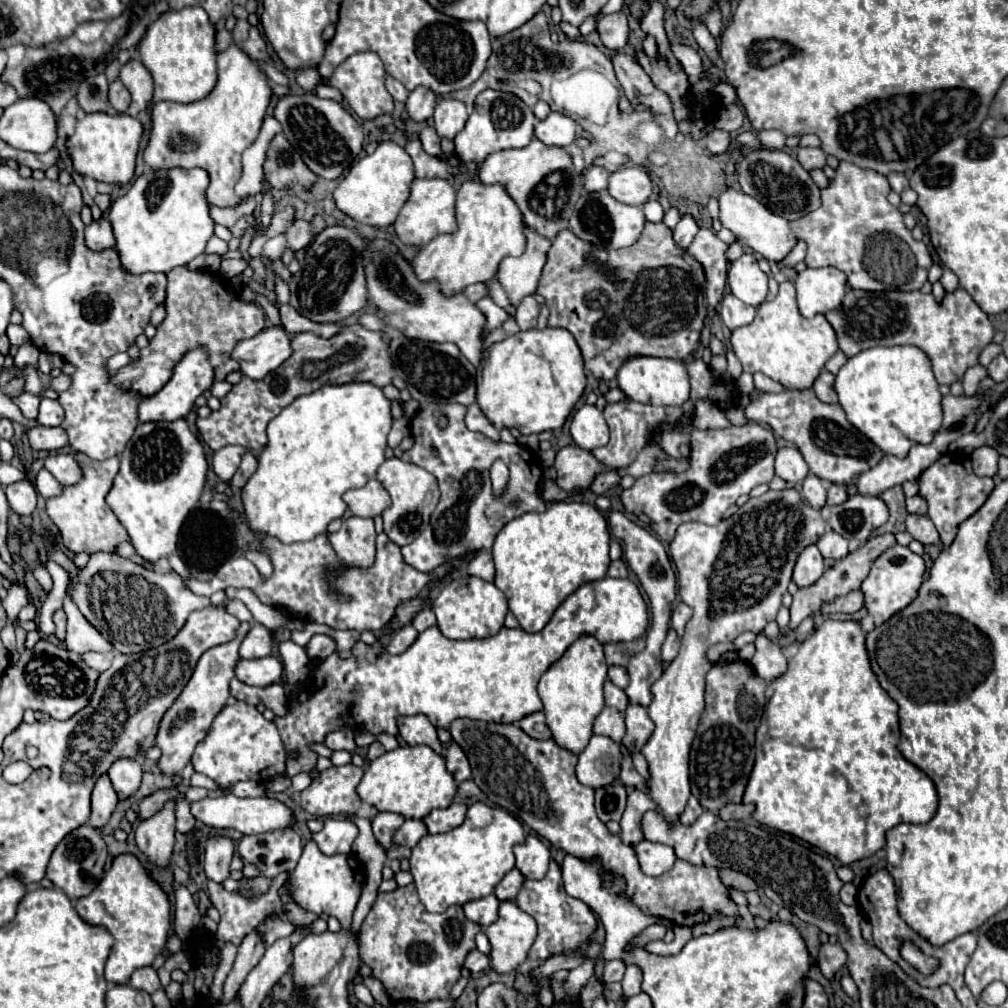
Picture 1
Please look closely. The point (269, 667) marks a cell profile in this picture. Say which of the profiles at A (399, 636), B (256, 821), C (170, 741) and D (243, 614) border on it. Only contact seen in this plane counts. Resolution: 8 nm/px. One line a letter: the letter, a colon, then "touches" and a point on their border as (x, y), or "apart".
A: apart
B: apart
C: touches (234, 667)
D: apart

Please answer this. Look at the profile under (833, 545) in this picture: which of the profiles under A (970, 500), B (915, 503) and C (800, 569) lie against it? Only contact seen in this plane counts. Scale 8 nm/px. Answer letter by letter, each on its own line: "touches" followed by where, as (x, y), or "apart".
A: apart
B: apart
C: touches (821, 553)

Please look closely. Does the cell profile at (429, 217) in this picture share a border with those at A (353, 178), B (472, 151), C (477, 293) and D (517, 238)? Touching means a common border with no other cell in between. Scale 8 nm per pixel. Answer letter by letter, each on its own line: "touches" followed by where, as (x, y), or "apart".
A: touches (404, 203)
B: apart
C: apart
D: touches (455, 222)

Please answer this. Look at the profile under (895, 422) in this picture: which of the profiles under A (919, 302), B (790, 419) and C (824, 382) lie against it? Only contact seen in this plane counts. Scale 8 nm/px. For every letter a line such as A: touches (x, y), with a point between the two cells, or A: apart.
A: touches (903, 344)
B: touches (858, 429)
C: touches (834, 389)

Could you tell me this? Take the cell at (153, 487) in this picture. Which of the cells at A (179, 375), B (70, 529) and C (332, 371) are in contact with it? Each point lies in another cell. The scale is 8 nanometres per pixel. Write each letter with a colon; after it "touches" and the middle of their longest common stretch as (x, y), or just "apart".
A: touches (162, 420)
B: touches (110, 506)
C: touches (198, 436)

